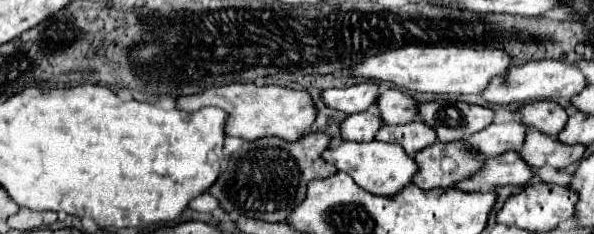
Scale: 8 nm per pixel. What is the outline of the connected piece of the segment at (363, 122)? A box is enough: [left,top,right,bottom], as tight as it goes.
[341,111,383,141]

